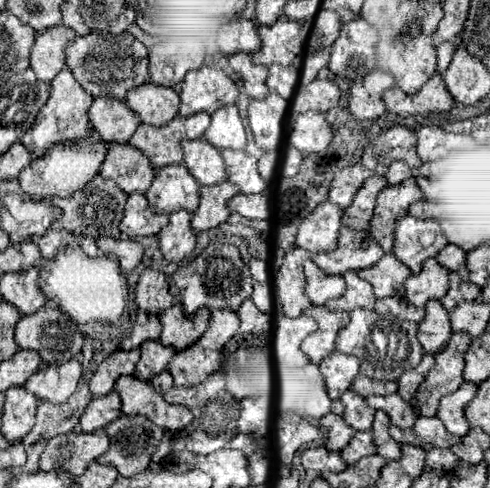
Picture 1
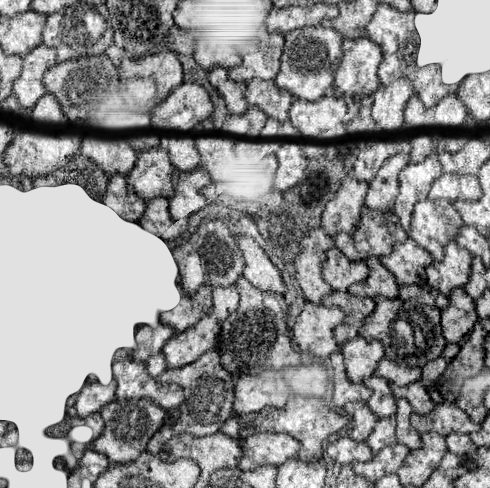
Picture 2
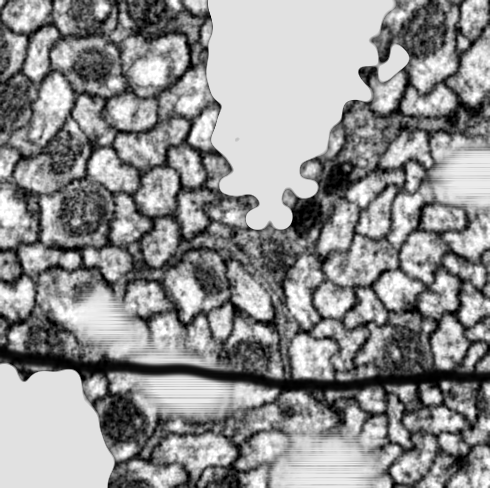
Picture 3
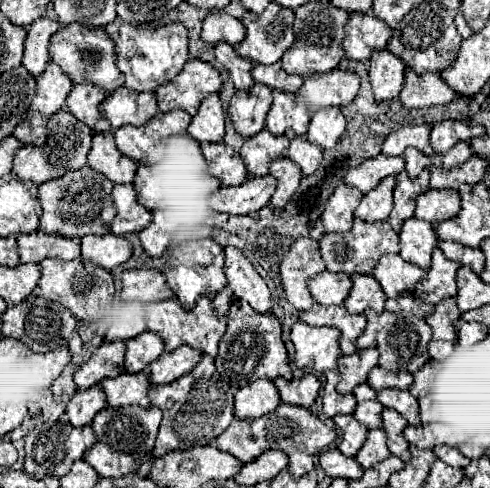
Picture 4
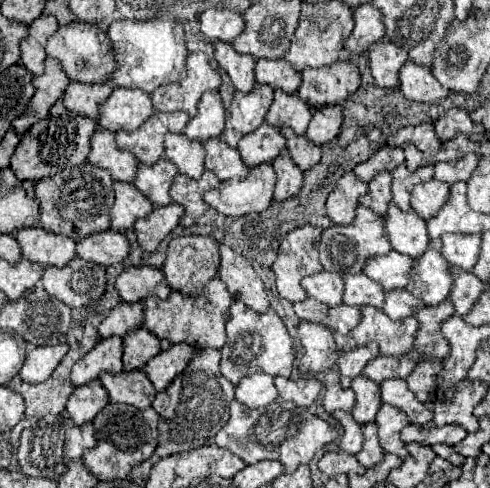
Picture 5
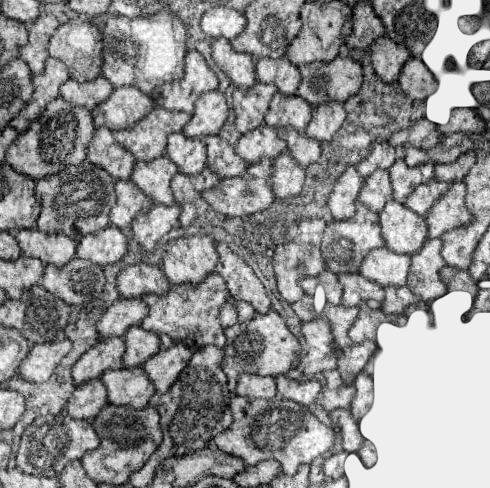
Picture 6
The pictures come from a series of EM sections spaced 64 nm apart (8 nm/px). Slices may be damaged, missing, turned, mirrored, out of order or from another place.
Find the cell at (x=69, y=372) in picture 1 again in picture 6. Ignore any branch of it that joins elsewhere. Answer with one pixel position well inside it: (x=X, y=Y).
(x=40, y=364)

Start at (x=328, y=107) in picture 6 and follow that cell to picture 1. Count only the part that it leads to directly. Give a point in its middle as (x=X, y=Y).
(x=313, y=133)

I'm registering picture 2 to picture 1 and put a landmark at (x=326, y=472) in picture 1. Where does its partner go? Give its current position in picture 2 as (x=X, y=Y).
(x=353, y=462)

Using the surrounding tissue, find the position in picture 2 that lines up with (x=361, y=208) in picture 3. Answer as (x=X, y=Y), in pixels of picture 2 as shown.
(x=368, y=175)

